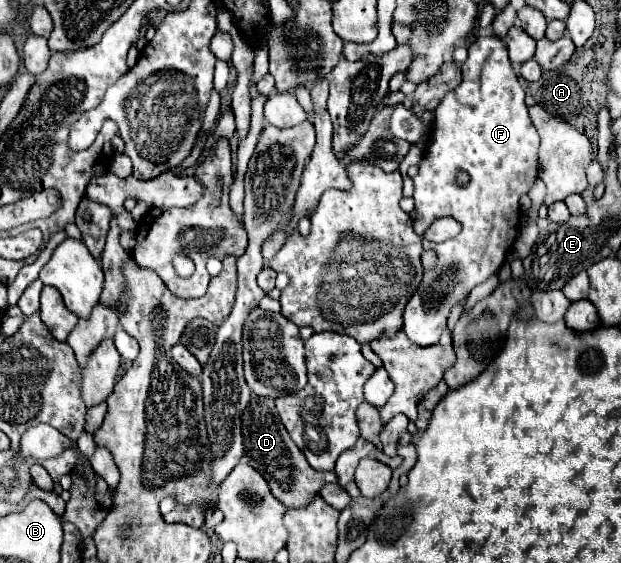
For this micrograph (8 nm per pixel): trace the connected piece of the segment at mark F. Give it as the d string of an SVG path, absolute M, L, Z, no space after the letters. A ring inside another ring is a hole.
M480 37L468 47L462 83L446 93L436 107L430 133L420 171L414 177L414 201L420 213L414 231L422 237L442 217L460 221L462 231L444 243L422 241L424 251L434 251L438 261L432 269L424 269L422 283L408 299L402 315L404 333L422 347L438 343L452 307L504 263L520 231L520 197L538 179L538 133L528 117L524 89L498 37ZM460 171L470 177L466 185L456 183ZM490 239L498 241L498 259L486 257Z

